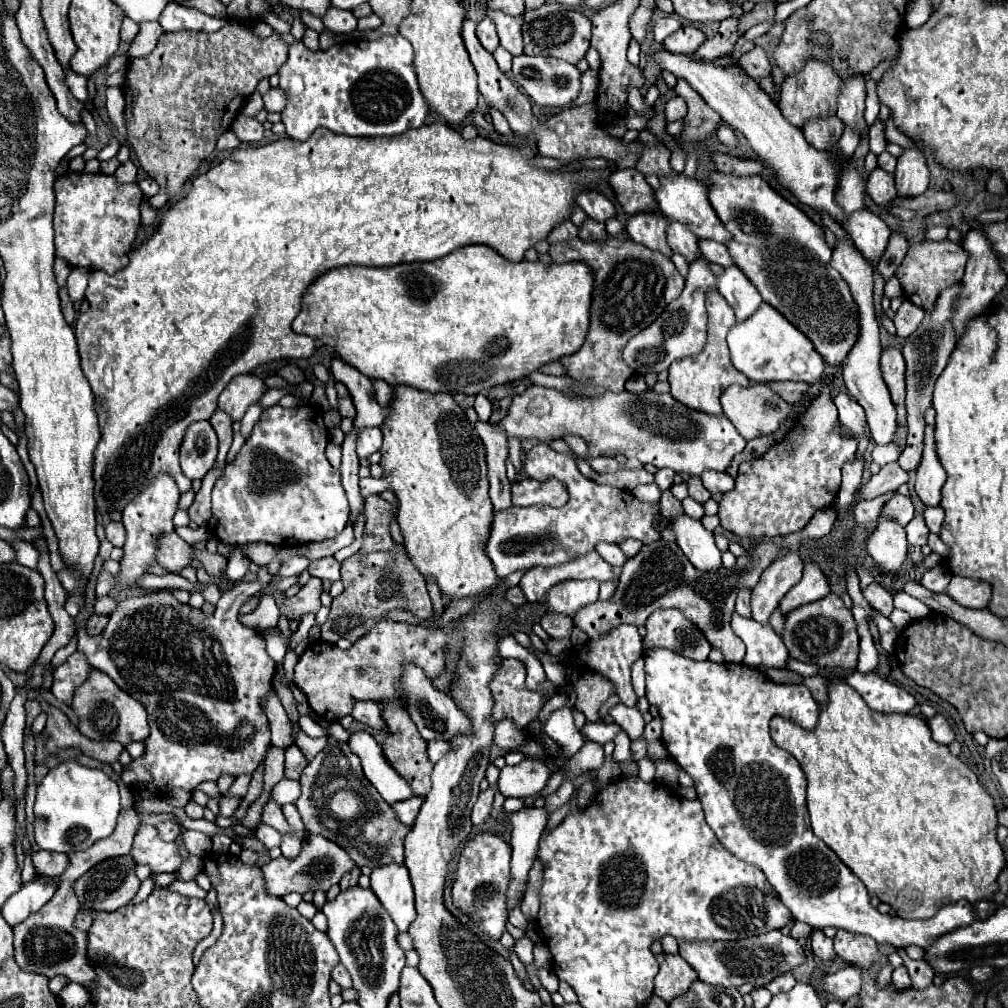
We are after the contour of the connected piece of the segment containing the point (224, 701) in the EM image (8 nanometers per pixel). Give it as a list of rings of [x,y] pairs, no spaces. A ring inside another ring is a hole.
[[[257,576],[253,584],[235,584],[233,590],[223,594],[213,614],[203,614],[189,604],[181,604],[169,592],[153,592],[145,596],[133,596],[115,608],[109,616],[105,634],[89,636],[79,630],[77,650],[83,652],[93,668],[105,672],[123,692],[137,698],[149,716],[151,734],[145,740],[145,752],[141,758],[131,760],[119,774],[121,782],[131,790],[149,790],[151,794],[183,788],[193,792],[201,782],[217,780],[221,774],[247,774],[253,772],[267,750],[269,724],[261,708],[261,702],[271,692],[275,674],[275,662],[265,652],[265,638],[257,630],[245,628],[237,616],[239,608],[257,594],[271,576]]]

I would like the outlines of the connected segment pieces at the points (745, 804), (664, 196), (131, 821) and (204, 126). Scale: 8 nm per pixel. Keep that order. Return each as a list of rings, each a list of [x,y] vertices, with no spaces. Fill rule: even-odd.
[[[653,648],[651,652],[645,652],[643,658],[647,672],[645,696],[649,698],[649,704],[655,704],[659,708],[663,720],[661,740],[673,760],[695,780],[695,790],[703,804],[707,824],[735,858],[759,868],[765,874],[795,920],[805,922],[811,928],[833,926],[853,934],[865,934],[871,936],[877,944],[891,944],[895,948],[919,946],[925,950],[933,946],[939,936],[973,924],[975,920],[987,920],[999,910],[999,904],[989,900],[979,900],[975,904],[959,900],[939,908],[939,912],[927,920],[903,920],[897,914],[883,916],[869,904],[865,884],[839,860],[839,856],[825,842],[813,834],[805,806],[807,778],[795,756],[781,750],[769,736],[769,720],[777,714],[791,718],[807,730],[815,728],[817,702],[813,700],[811,692],[803,684],[775,684],[763,672],[747,668],[745,664],[715,664],[709,660],[697,662],[667,648]]]
[[[683,172],[671,174],[671,176],[659,176],[659,180],[661,180],[661,186],[659,186],[659,190],[655,190],[655,200],[657,200],[659,210],[669,220],[685,224],[697,238],[711,238],[711,240],[717,240],[717,242],[727,242],[731,238],[731,234],[725,232],[715,210],[711,208],[709,198],[707,198],[707,186],[703,182],[689,178]]]
[[[123,808],[119,818],[117,818],[117,828],[107,840],[99,840],[99,844],[93,844],[87,848],[87,852],[71,852],[69,854],[69,866],[67,870],[59,876],[59,890],[55,896],[39,910],[35,916],[29,916],[21,924],[13,928],[15,932],[15,962],[29,972],[39,972],[45,974],[47,978],[53,978],[57,974],[67,976],[71,982],[79,982],[87,990],[91,990],[95,972],[87,964],[87,954],[85,954],[85,944],[87,944],[87,934],[79,932],[73,928],[75,914],[79,912],[79,900],[73,890],[73,882],[83,876],[87,870],[91,870],[97,862],[111,858],[111,856],[121,856],[129,854],[133,846],[133,836],[139,828],[139,816],[133,808]]]
[[[229,18],[227,24],[225,24],[221,30],[211,32],[211,34],[191,32],[191,30],[181,30],[181,32],[169,32],[169,34],[163,34],[163,36],[159,38],[159,42],[157,42],[157,48],[155,48],[149,56],[143,56],[143,58],[131,58],[131,60],[129,60],[129,64],[127,64],[127,74],[125,74],[125,82],[123,82],[123,86],[121,86],[121,90],[123,90],[123,94],[125,94],[125,112],[123,112],[123,116],[125,116],[125,128],[127,128],[127,142],[129,142],[129,146],[135,150],[141,168],[143,168],[153,180],[157,180],[161,188],[169,188],[171,198],[177,196],[177,192],[181,190],[181,186],[185,184],[185,180],[197,170],[199,162],[205,160],[205,158],[215,150],[215,146],[217,146],[217,138],[219,138],[225,130],[231,128],[231,124],[233,124],[235,116],[241,112],[245,100],[255,92],[259,80],[277,74],[279,68],[287,62],[287,50],[289,50],[289,44],[287,44],[285,40],[281,40],[281,34],[273,32],[271,36],[261,38],[261,36],[257,36],[257,34],[251,30],[251,26],[249,26],[247,22],[241,22],[241,20]]]

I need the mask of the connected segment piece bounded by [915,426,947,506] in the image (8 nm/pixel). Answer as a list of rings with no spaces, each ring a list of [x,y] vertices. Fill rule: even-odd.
[[[927,426],[923,460],[917,468],[917,482],[915,482],[915,492],[925,506],[939,506],[941,504],[941,488],[943,488],[945,480],[947,480],[947,476],[945,476],[943,464],[939,462],[939,456],[937,456],[933,428]]]

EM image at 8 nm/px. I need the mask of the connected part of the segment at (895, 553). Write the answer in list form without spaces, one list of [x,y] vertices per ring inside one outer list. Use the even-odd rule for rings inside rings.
[[[881,516],[877,530],[867,540],[867,552],[883,570],[899,570],[907,556],[905,528],[897,520]]]

